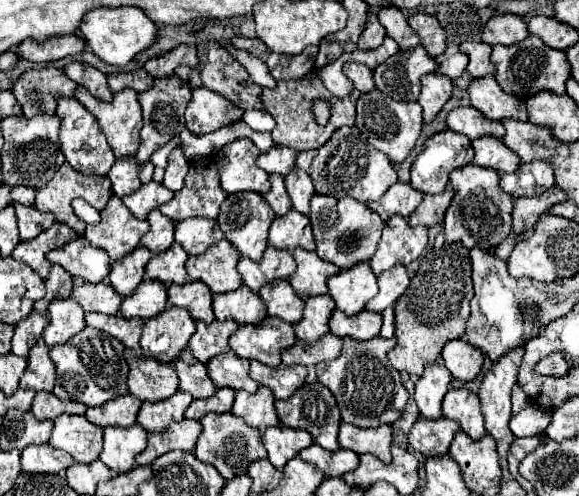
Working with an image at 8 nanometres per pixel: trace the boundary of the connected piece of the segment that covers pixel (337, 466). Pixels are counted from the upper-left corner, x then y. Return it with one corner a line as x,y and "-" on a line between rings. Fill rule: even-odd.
311,444
309,448
301,450
301,458
305,462
315,464
323,476
327,478
341,478
343,474
355,470
359,466
359,456
351,450
337,450
337,452
329,452
317,444

